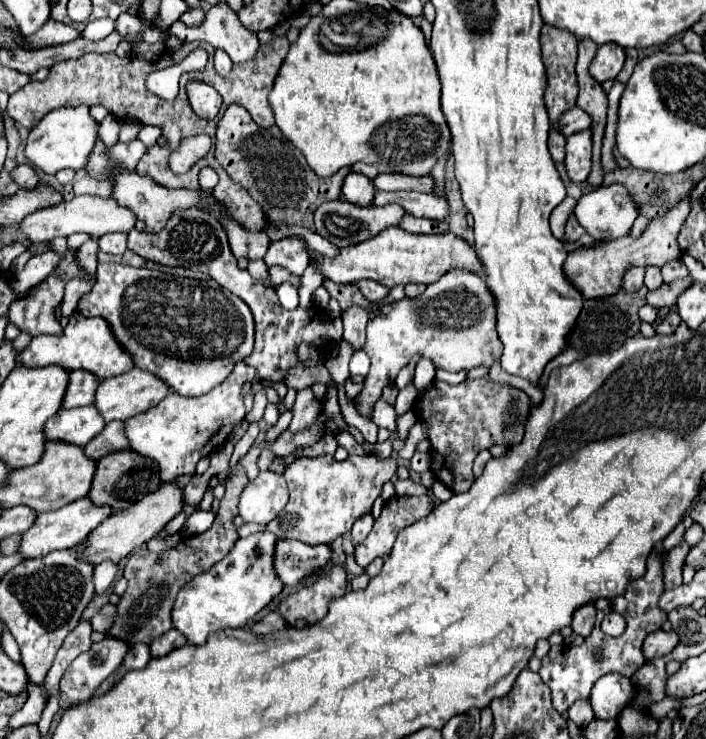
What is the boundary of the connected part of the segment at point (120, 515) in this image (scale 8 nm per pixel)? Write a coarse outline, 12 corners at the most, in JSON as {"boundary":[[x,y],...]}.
{"boundary":[[174,484],[110,514],[82,548],[84,562],[118,564],[182,510]]}

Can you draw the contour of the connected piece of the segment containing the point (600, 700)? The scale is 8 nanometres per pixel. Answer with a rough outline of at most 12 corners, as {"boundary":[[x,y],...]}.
{"boundary":[[620,674],[600,678],[590,694],[596,718],[616,718],[634,686]]}

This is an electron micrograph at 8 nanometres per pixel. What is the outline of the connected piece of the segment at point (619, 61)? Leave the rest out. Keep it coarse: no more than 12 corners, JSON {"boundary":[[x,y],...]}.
{"boundary":[[600,46],[590,76],[596,82],[616,80],[624,66],[624,48]]}

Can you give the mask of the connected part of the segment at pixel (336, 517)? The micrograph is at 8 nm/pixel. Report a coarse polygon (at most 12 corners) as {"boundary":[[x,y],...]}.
{"boundary":[[298,458],[276,538],[330,544],[372,510],[394,458]]}

